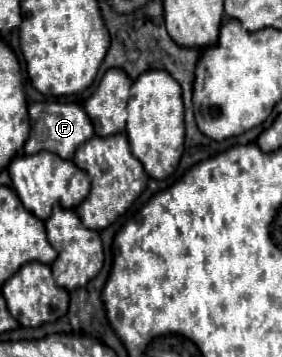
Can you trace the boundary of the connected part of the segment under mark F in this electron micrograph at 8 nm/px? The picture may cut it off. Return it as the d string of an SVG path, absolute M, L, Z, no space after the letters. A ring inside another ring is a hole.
M61 101L31 103L29 117L31 117L31 133L29 133L29 139L25 141L27 155L33 155L37 151L53 151L63 159L71 159L73 151L81 143L85 143L85 139L91 139L95 135L89 115L77 103L61 103Z

